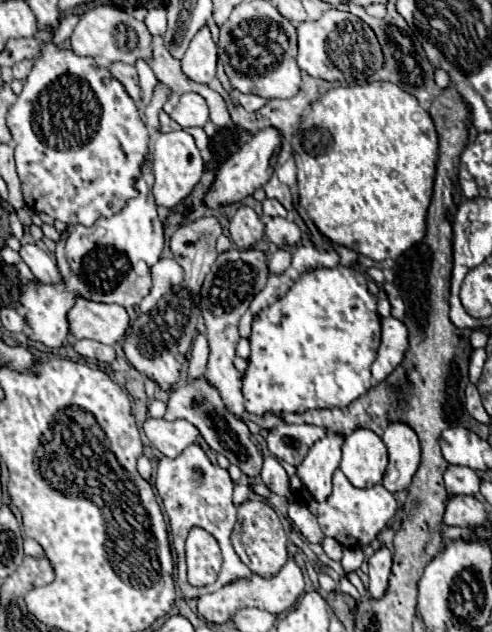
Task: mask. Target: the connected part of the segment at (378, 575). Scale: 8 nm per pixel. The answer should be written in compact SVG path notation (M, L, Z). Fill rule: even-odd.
M381 547L375 551L375 555L369 559L369 595L371 599L383 597L385 589L389 587L389 573L393 565L393 553L387 547Z

